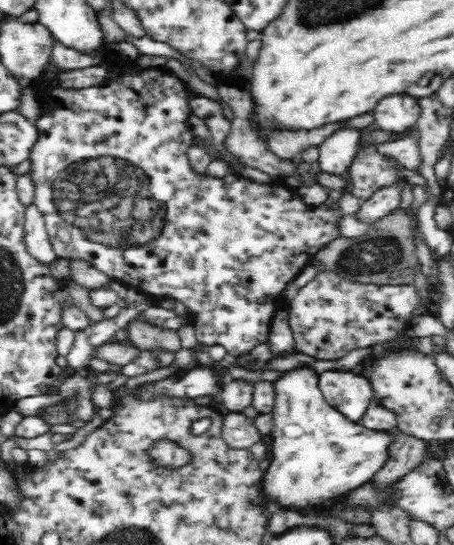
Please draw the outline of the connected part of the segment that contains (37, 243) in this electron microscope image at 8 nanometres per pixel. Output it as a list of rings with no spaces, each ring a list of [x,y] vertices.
[[[33,202],[25,206],[24,230],[26,248],[32,253],[32,257],[50,264],[58,256],[50,242],[50,234],[45,227],[45,219],[42,211]]]

